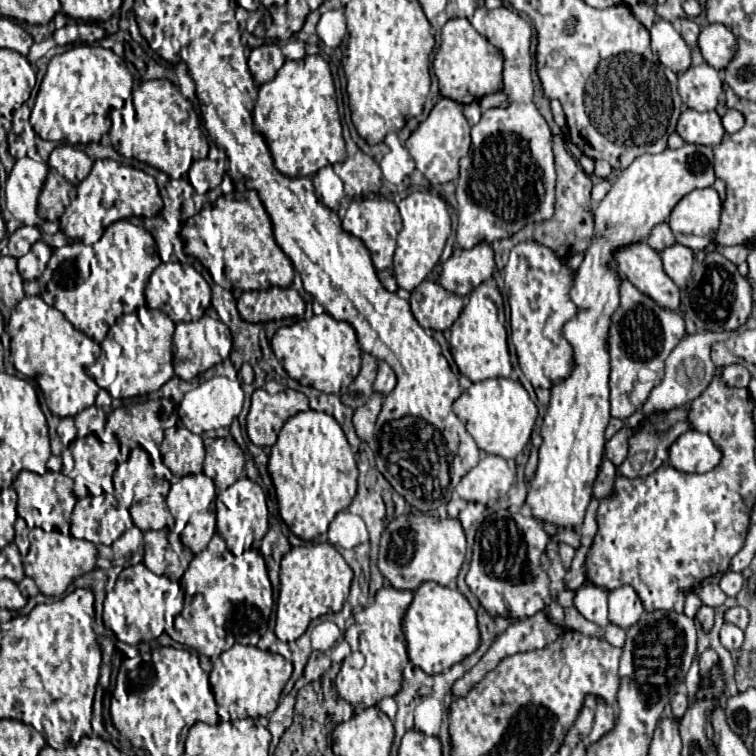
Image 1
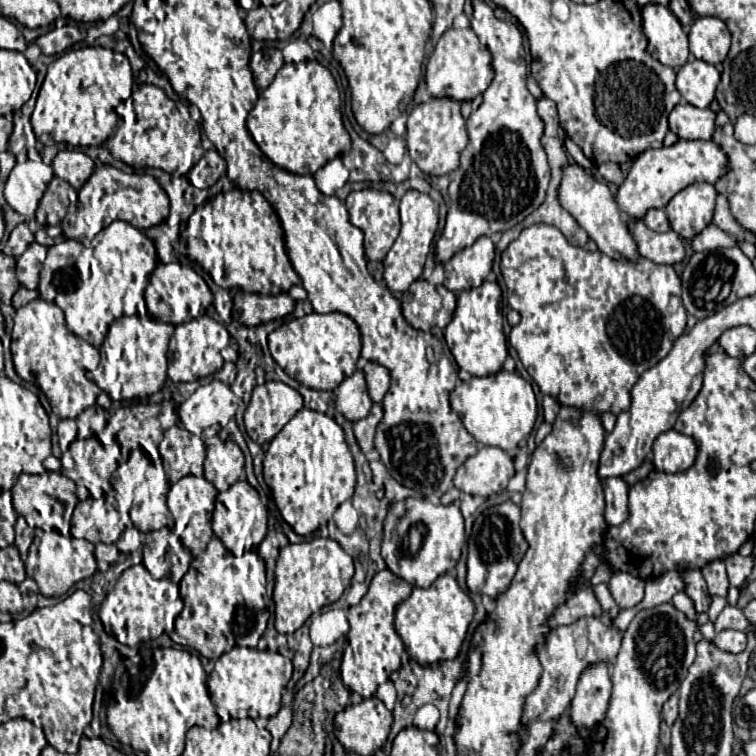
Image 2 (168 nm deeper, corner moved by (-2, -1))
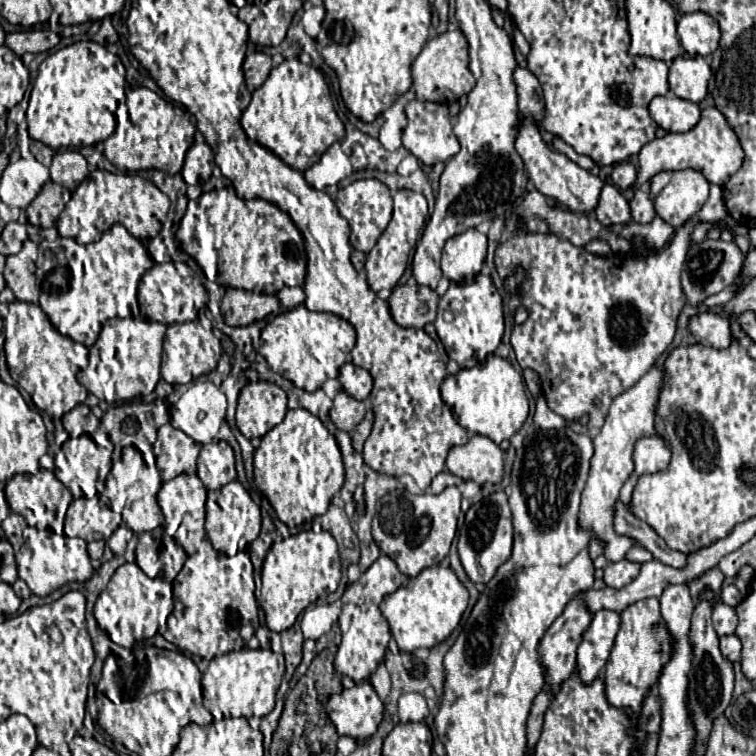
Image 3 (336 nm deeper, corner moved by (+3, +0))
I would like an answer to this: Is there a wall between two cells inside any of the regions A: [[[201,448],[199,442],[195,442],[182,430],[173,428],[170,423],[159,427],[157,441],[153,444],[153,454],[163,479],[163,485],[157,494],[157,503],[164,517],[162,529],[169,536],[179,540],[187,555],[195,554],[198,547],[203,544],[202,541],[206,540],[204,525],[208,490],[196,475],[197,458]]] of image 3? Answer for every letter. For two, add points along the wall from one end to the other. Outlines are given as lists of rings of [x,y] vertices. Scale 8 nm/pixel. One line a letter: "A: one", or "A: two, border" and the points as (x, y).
A: two, border (195, 475), (179, 473), (163, 481)

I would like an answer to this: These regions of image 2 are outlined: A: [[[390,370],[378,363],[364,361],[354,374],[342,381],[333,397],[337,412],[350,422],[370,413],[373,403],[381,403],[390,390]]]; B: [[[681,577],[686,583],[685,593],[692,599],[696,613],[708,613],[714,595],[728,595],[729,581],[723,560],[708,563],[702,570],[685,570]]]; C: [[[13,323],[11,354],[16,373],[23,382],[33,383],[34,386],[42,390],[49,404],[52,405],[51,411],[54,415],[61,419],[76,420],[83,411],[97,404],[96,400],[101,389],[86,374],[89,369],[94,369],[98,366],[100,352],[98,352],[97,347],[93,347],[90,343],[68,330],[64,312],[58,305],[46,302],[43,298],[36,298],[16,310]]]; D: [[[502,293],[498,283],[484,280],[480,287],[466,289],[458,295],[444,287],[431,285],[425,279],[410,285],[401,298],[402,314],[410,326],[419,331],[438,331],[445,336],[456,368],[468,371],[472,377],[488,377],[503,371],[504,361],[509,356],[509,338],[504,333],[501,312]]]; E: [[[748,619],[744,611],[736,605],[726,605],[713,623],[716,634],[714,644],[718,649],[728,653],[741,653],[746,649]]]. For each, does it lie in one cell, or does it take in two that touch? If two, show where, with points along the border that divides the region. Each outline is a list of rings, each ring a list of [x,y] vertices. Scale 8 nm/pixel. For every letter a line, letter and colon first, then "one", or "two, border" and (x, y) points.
A: two, border (360, 366), (364, 373), (368, 396), (373, 402)
B: two, border (701, 570), (700, 572), (705, 580), (707, 591), (712, 596)
C: one
D: two, border (458, 295), (453, 316), (440, 331)
E: two, border (717, 632), (726, 628), (735, 628), (745, 632)

